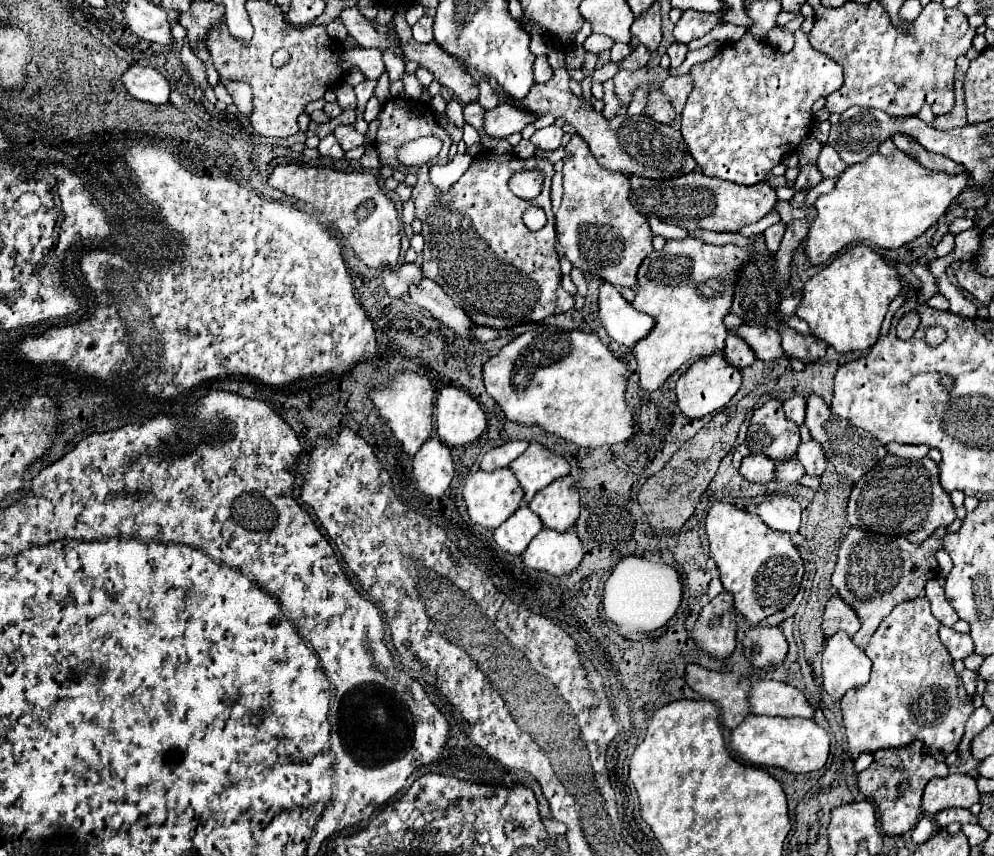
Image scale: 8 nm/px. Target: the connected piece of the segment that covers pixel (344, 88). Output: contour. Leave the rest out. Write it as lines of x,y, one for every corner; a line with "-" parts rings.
342,83
342,85
336,89
336,95
338,95
338,103
340,103
340,107
342,107
344,111
346,111
346,109
356,109
356,95
354,95
352,85

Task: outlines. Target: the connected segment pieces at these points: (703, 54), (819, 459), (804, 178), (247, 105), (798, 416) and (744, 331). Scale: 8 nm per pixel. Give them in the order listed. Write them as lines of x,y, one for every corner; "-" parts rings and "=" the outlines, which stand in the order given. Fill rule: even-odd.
714,41
714,43
710,43
710,45
702,47
702,49
690,51
690,53
688,53
688,57
684,59
684,63
682,63
678,69
670,69
670,75
676,75
676,73
688,73
692,65
712,59
712,57
716,55
716,51
718,51
718,49
720,49
720,43
718,43
718,41
=
810,439
806,443
804,441
800,443
798,459
800,459
800,463
804,463
808,475
820,477
826,469
826,459
824,459
824,453
822,453
822,445
814,439
=
802,165
800,175
794,183
794,191
808,191
808,189
816,187
820,181
822,181
822,175
814,165
=
222,81
222,85
228,89
228,93
234,99
234,105
238,111
246,117
252,115
252,89
246,83
234,83
234,81
=
792,397
784,403
784,413
788,419
792,419
794,423
804,423
804,415
806,415
806,399
804,397
=
740,325
734,333
744,335
748,345
754,349
756,357
762,361
774,361
784,355
782,351
782,337
772,327
756,327
756,325

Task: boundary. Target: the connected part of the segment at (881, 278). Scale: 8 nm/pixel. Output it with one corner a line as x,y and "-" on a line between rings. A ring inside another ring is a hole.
855,245
804,283
804,295
796,317
804,319
812,335
832,345
838,353
866,351
876,343
888,305
898,291
900,281
896,269
870,247

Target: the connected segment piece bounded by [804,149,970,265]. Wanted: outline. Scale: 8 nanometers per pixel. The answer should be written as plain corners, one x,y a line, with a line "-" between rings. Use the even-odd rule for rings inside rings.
894,149
888,157
874,153
862,163
846,167
836,187
828,195
818,197
814,203
818,215
804,241
806,255
810,263
818,265
856,241
874,243
884,249
900,249
946,215
950,203
968,187
968,179
968,173
950,175
944,171
930,171
900,149

